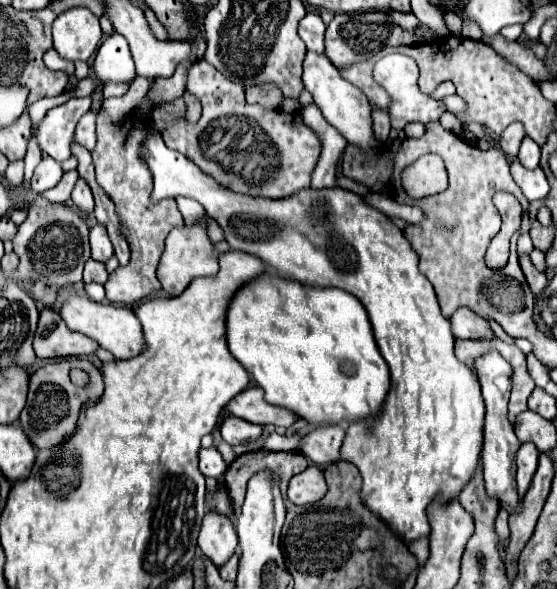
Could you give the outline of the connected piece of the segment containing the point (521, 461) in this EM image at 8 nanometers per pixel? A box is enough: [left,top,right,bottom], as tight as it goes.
[516,442,540,496]

